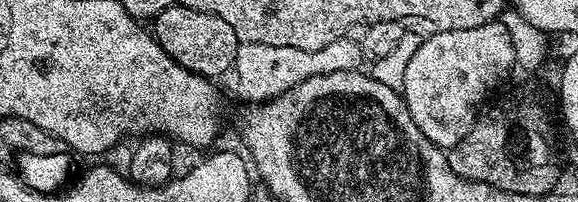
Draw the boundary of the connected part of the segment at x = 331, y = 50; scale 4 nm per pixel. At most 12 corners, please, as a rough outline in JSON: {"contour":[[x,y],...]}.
{"contour":[[339,37],[317,52],[242,42],[237,92],[258,104],[310,76],[351,71],[363,47]]}

